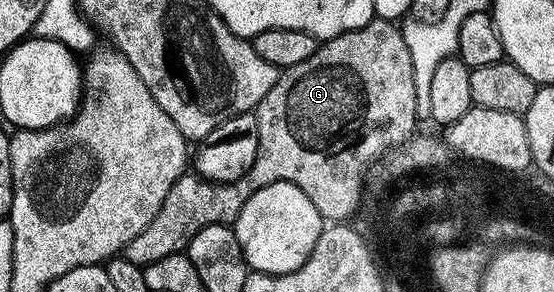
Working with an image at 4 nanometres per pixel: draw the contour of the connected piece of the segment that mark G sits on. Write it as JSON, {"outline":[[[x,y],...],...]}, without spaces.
{"outline":[[[374,17],[361,29],[326,39],[308,59],[280,73],[277,84],[265,92],[265,100],[261,100],[253,113],[257,120],[257,160],[253,160],[253,168],[249,168],[241,180],[232,182],[210,182],[194,172],[184,172],[173,188],[169,188],[169,196],[165,196],[165,204],[161,204],[157,216],[153,216],[147,227],[129,240],[125,256],[133,264],[144,267],[153,264],[153,260],[184,253],[201,228],[209,224],[231,226],[239,219],[241,208],[245,208],[253,192],[278,182],[301,188],[325,220],[343,224],[354,218],[360,209],[359,201],[365,198],[367,171],[388,152],[407,142],[417,130],[413,62],[400,27],[392,19]]]}

